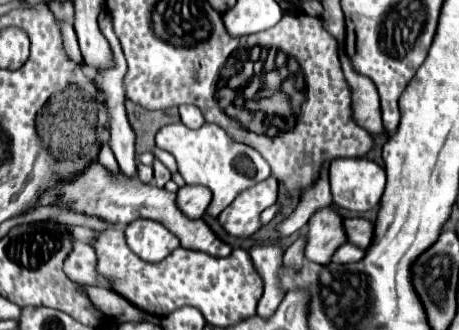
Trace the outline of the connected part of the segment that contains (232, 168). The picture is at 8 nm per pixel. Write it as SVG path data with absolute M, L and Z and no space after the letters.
M181 122L163 126L157 132L157 148L163 148L175 156L179 174L187 184L201 184L213 192L213 200L207 208L213 218L217 218L237 198L237 194L271 174L267 160L257 154L255 148L233 140L217 124L203 124L199 130L191 130Z

